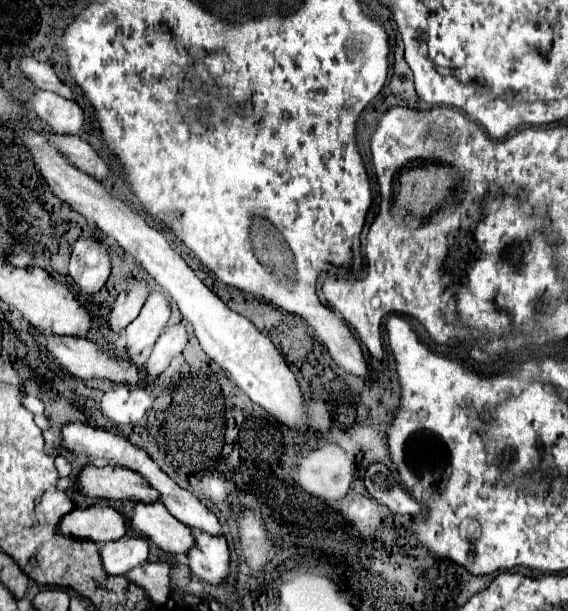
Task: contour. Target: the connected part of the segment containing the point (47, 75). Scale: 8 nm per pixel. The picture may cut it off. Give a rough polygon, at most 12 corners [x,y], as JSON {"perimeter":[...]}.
{"perimeter":[[22,57],[18,67],[38,89],[74,101],[70,85],[58,79],[50,63]]}

